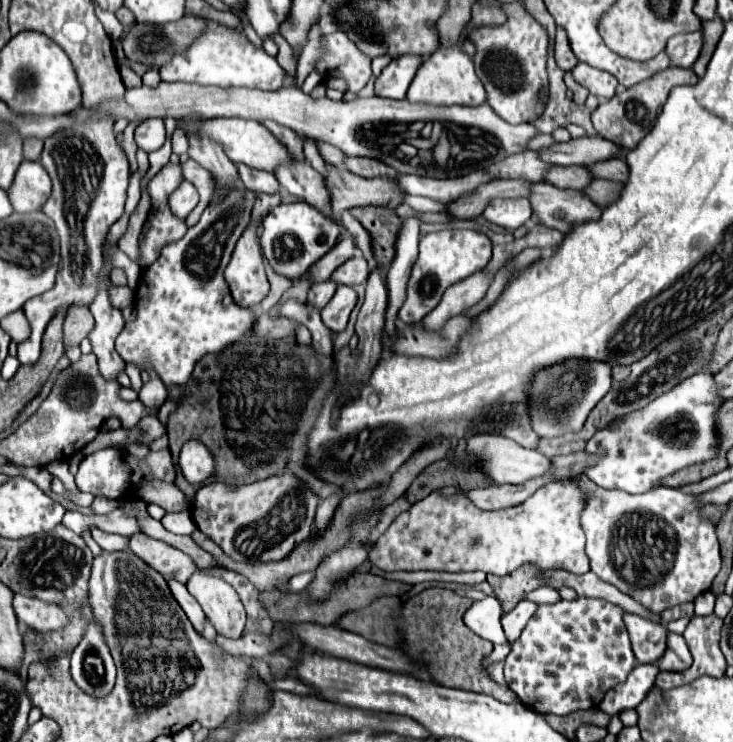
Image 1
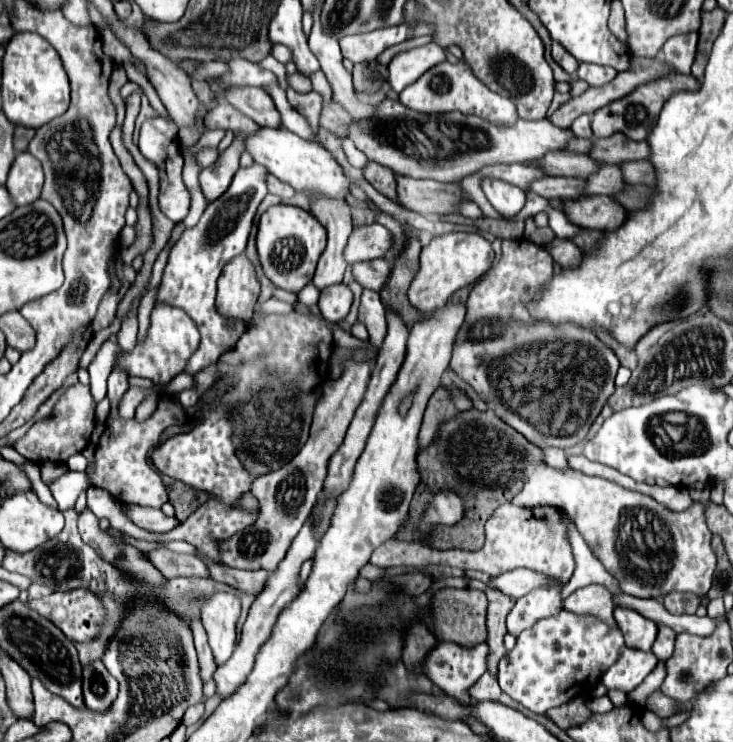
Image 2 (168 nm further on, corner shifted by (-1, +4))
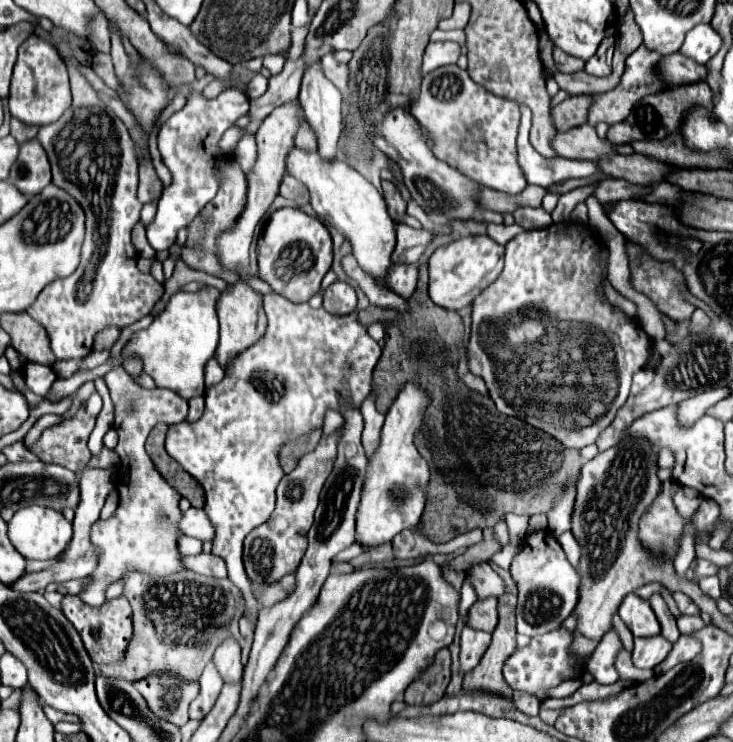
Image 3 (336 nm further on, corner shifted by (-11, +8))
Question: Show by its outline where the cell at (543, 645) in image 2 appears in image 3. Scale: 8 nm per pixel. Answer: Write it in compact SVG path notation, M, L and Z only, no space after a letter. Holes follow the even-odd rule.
M554 629L552 633L534 637L528 647L518 649L504 665L504 679L512 689L524 689L536 697L542 697L546 689L556 687L558 683L572 677L572 669L576 665L574 655L570 653L572 635L566 629Z

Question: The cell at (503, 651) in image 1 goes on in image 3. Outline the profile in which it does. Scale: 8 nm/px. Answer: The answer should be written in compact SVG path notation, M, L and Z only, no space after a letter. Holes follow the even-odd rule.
M468 625L462 629L460 663L462 663L464 673L472 671L472 669L480 663L480 659L482 659L482 655L486 653L488 645L490 645L490 633L486 633L486 631L476 631L476 629L468 627Z

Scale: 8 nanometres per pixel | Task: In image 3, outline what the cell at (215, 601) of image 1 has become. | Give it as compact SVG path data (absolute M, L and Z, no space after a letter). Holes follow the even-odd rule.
M228 639L220 649L214 653L214 665L224 679L224 683L240 683L242 677L242 663L240 663L240 647L236 641Z

